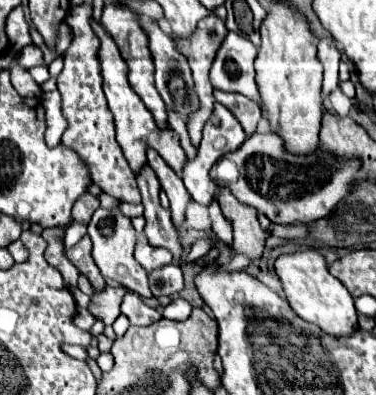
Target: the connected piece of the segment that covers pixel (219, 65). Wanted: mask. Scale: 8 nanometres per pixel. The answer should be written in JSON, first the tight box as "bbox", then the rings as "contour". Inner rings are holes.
{"bbox":[211,33,263,109],"contour":[[[229,33],[221,49],[217,51],[211,69],[211,83],[215,89],[221,91],[243,93],[247,99],[255,101],[263,109],[263,101],[259,99],[259,89],[255,83],[255,69],[253,69],[255,59],[257,59],[257,47],[249,39],[237,33]]]}

